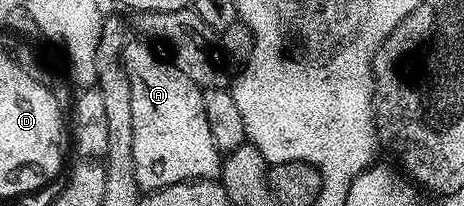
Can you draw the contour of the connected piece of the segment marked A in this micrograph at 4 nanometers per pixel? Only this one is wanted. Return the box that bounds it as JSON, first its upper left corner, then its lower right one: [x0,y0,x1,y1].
[124,39,222,190]

